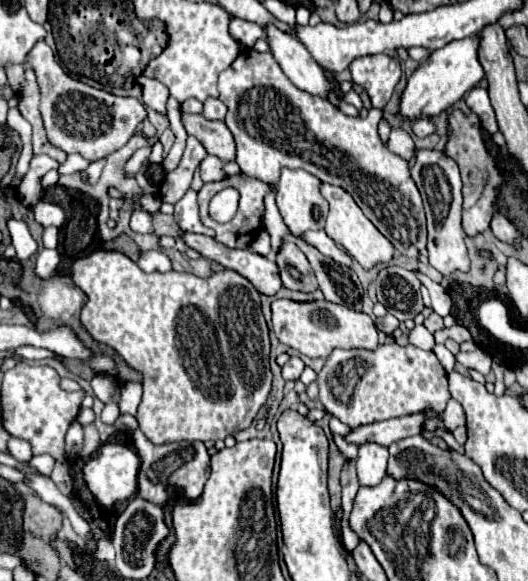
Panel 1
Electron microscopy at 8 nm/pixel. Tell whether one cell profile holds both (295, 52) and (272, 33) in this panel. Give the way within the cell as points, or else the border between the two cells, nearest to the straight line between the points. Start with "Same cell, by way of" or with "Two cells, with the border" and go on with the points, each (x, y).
Same cell, by way of (287, 45)

